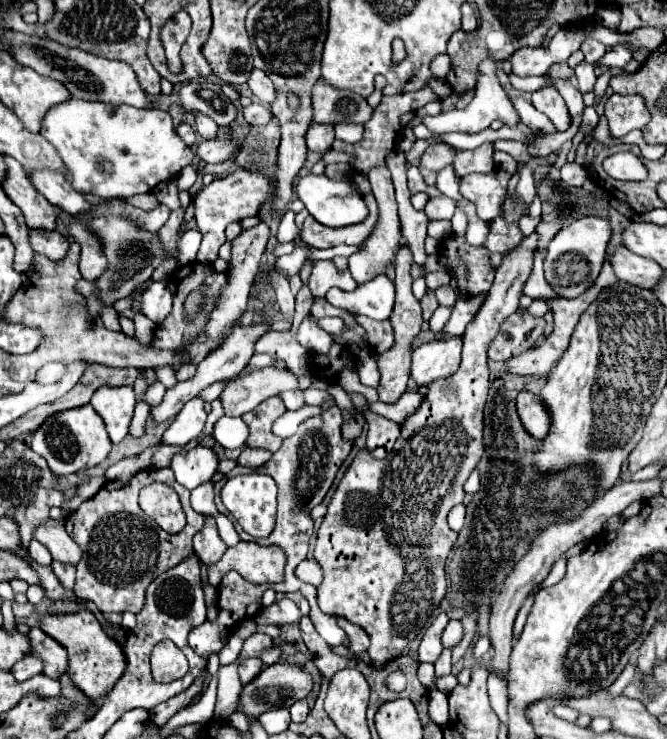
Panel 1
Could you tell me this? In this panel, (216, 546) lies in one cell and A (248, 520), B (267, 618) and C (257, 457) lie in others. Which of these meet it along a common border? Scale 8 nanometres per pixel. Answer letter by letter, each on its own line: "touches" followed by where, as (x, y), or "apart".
A: apart
B: apart
C: apart

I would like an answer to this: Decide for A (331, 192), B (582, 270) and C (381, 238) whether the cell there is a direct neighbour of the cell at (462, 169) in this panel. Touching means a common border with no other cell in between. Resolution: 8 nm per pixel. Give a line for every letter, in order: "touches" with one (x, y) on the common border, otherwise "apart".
A: apart
B: apart
C: apart

